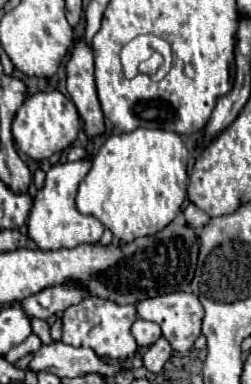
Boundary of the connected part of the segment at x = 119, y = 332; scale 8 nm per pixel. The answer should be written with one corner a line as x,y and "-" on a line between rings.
87,296
81,304
69,306
63,312
61,328
63,328
63,342
75,348
91,348
101,358
125,362
135,356
137,342
133,340
131,326
137,320
137,310
133,304
113,304
111,300
101,300
99,296

